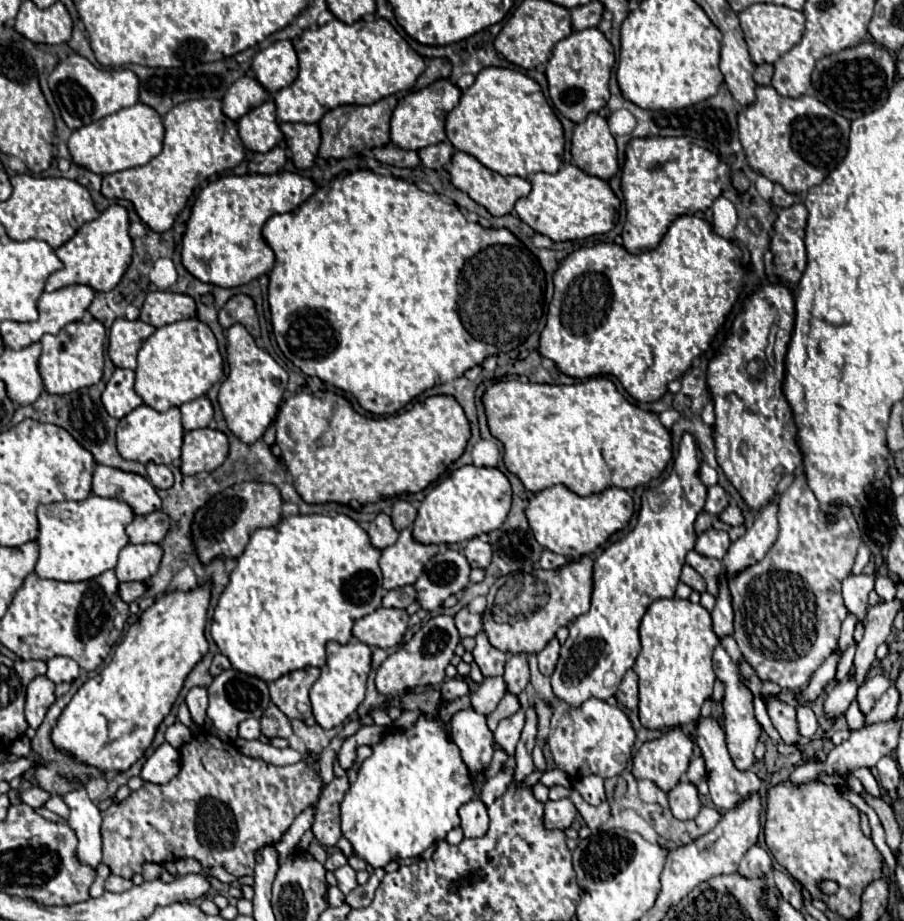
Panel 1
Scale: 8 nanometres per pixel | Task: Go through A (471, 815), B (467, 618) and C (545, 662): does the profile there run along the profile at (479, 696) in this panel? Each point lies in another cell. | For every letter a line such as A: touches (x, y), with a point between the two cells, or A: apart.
A: apart
B: apart
C: apart

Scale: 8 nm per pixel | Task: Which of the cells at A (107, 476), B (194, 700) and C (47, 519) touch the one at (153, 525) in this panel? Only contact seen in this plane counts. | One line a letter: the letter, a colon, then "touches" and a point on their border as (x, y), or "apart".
A: touches (148, 512)
B: apart
C: touches (126, 527)

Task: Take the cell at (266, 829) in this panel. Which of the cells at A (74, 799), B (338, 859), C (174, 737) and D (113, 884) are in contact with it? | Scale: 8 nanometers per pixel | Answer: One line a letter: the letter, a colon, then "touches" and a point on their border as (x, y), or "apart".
A: touches (101, 836)
B: apart
C: touches (187, 742)
D: touches (121, 876)

